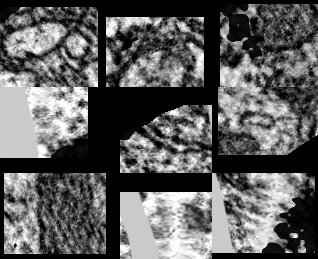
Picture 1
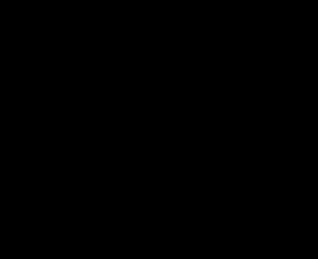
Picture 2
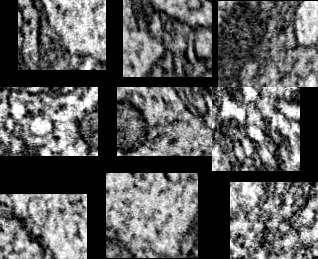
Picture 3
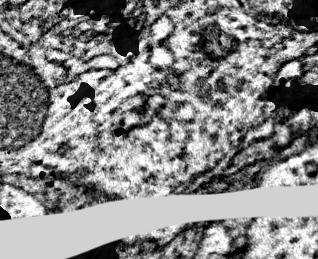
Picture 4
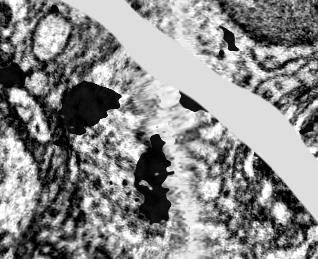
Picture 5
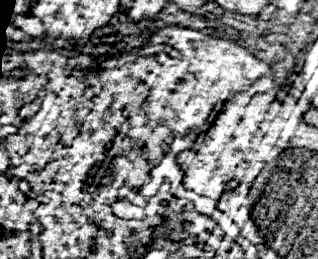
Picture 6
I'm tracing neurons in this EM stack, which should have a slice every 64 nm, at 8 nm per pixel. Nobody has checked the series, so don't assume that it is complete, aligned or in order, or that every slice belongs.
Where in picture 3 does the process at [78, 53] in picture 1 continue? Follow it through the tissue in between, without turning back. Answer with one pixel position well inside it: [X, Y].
[207, 43]

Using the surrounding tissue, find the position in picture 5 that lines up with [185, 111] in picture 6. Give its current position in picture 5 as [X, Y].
[127, 127]

